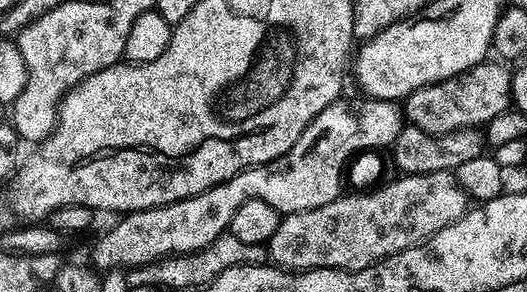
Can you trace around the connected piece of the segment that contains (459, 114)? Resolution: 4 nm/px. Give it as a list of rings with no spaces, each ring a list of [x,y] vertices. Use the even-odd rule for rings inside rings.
[[[484,61],[439,83],[417,89],[405,100],[405,119],[408,124],[430,135],[448,135],[467,127],[482,128],[498,114],[508,110],[511,102],[511,76],[499,61]]]

